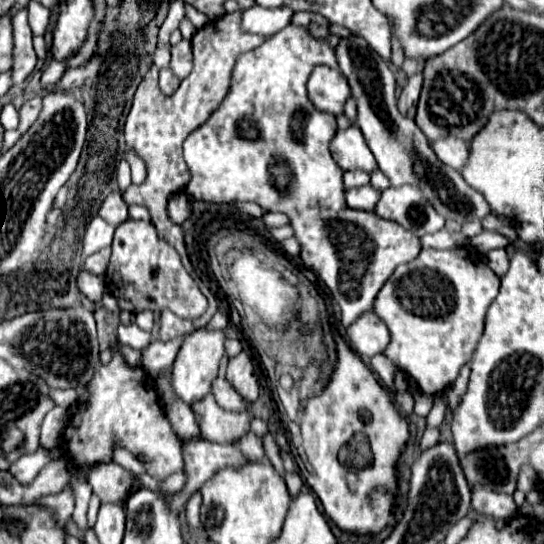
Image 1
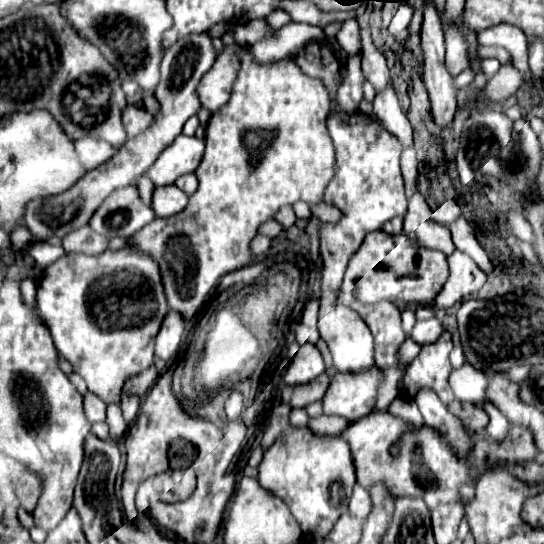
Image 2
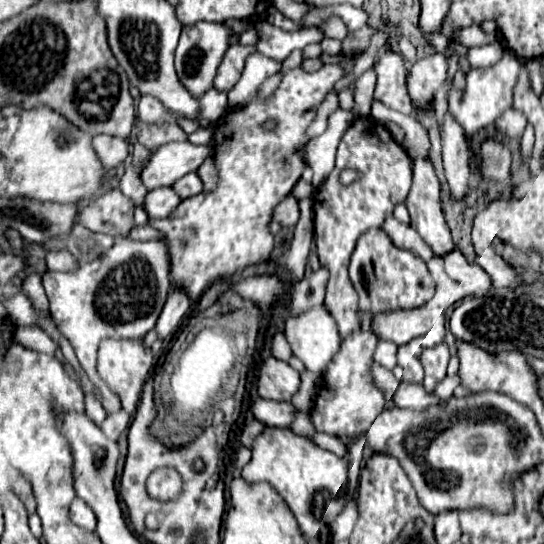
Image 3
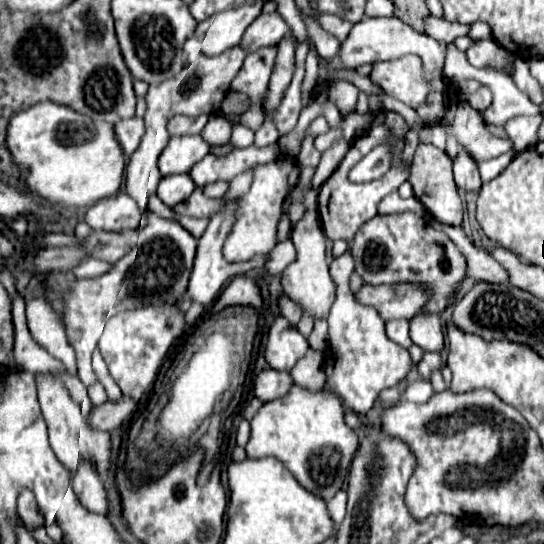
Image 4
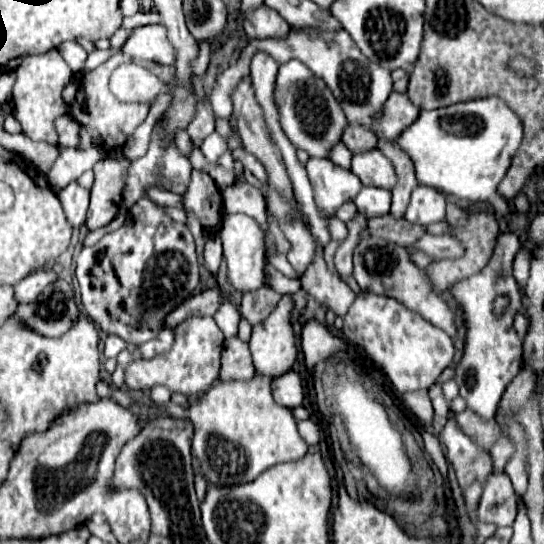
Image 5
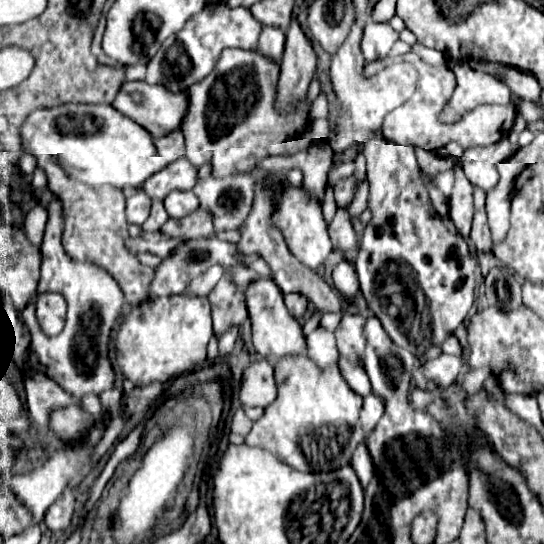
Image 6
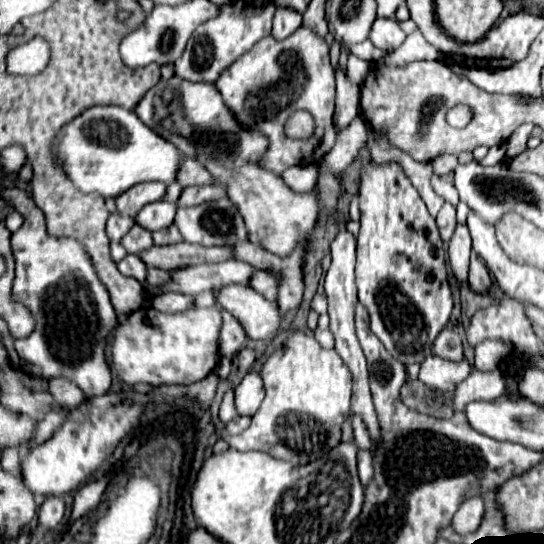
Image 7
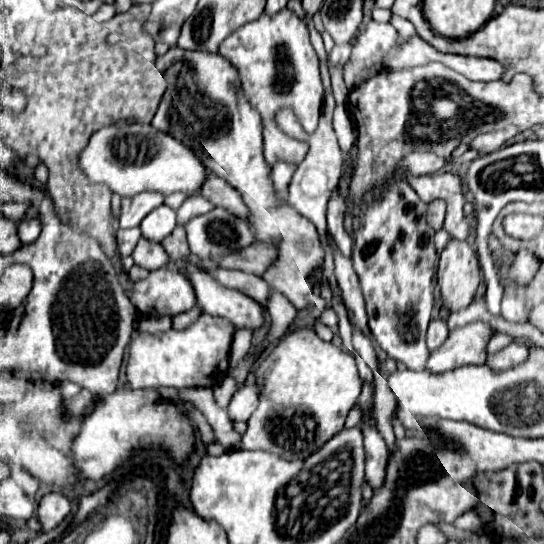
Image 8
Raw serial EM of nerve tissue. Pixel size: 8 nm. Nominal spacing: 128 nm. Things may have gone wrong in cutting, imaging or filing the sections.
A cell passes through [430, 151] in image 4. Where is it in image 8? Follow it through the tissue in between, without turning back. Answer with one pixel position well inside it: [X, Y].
[437, 209]

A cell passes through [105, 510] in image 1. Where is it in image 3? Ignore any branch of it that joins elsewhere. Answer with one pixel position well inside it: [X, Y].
[447, 531]

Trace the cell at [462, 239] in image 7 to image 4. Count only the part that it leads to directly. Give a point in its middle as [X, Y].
[465, 167]

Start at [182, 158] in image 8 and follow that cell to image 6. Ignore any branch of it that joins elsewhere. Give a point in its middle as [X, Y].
[74, 145]

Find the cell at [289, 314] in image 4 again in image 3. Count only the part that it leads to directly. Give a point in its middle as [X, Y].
[283, 352]

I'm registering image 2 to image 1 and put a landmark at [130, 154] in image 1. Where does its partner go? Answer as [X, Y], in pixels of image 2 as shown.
[399, 168]

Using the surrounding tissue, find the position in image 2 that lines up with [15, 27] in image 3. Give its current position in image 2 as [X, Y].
[8, 26]

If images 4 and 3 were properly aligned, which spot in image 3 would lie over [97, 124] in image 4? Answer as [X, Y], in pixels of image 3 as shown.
[92, 127]

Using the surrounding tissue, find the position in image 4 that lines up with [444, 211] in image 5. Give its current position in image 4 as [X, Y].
[96, 220]

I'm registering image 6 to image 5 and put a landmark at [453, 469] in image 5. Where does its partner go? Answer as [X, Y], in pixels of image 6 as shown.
[103, 469]

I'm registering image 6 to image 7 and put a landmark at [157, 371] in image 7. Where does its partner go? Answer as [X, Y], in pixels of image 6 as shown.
[166, 364]

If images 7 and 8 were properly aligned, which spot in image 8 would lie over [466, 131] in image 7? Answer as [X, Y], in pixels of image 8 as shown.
[467, 120]

